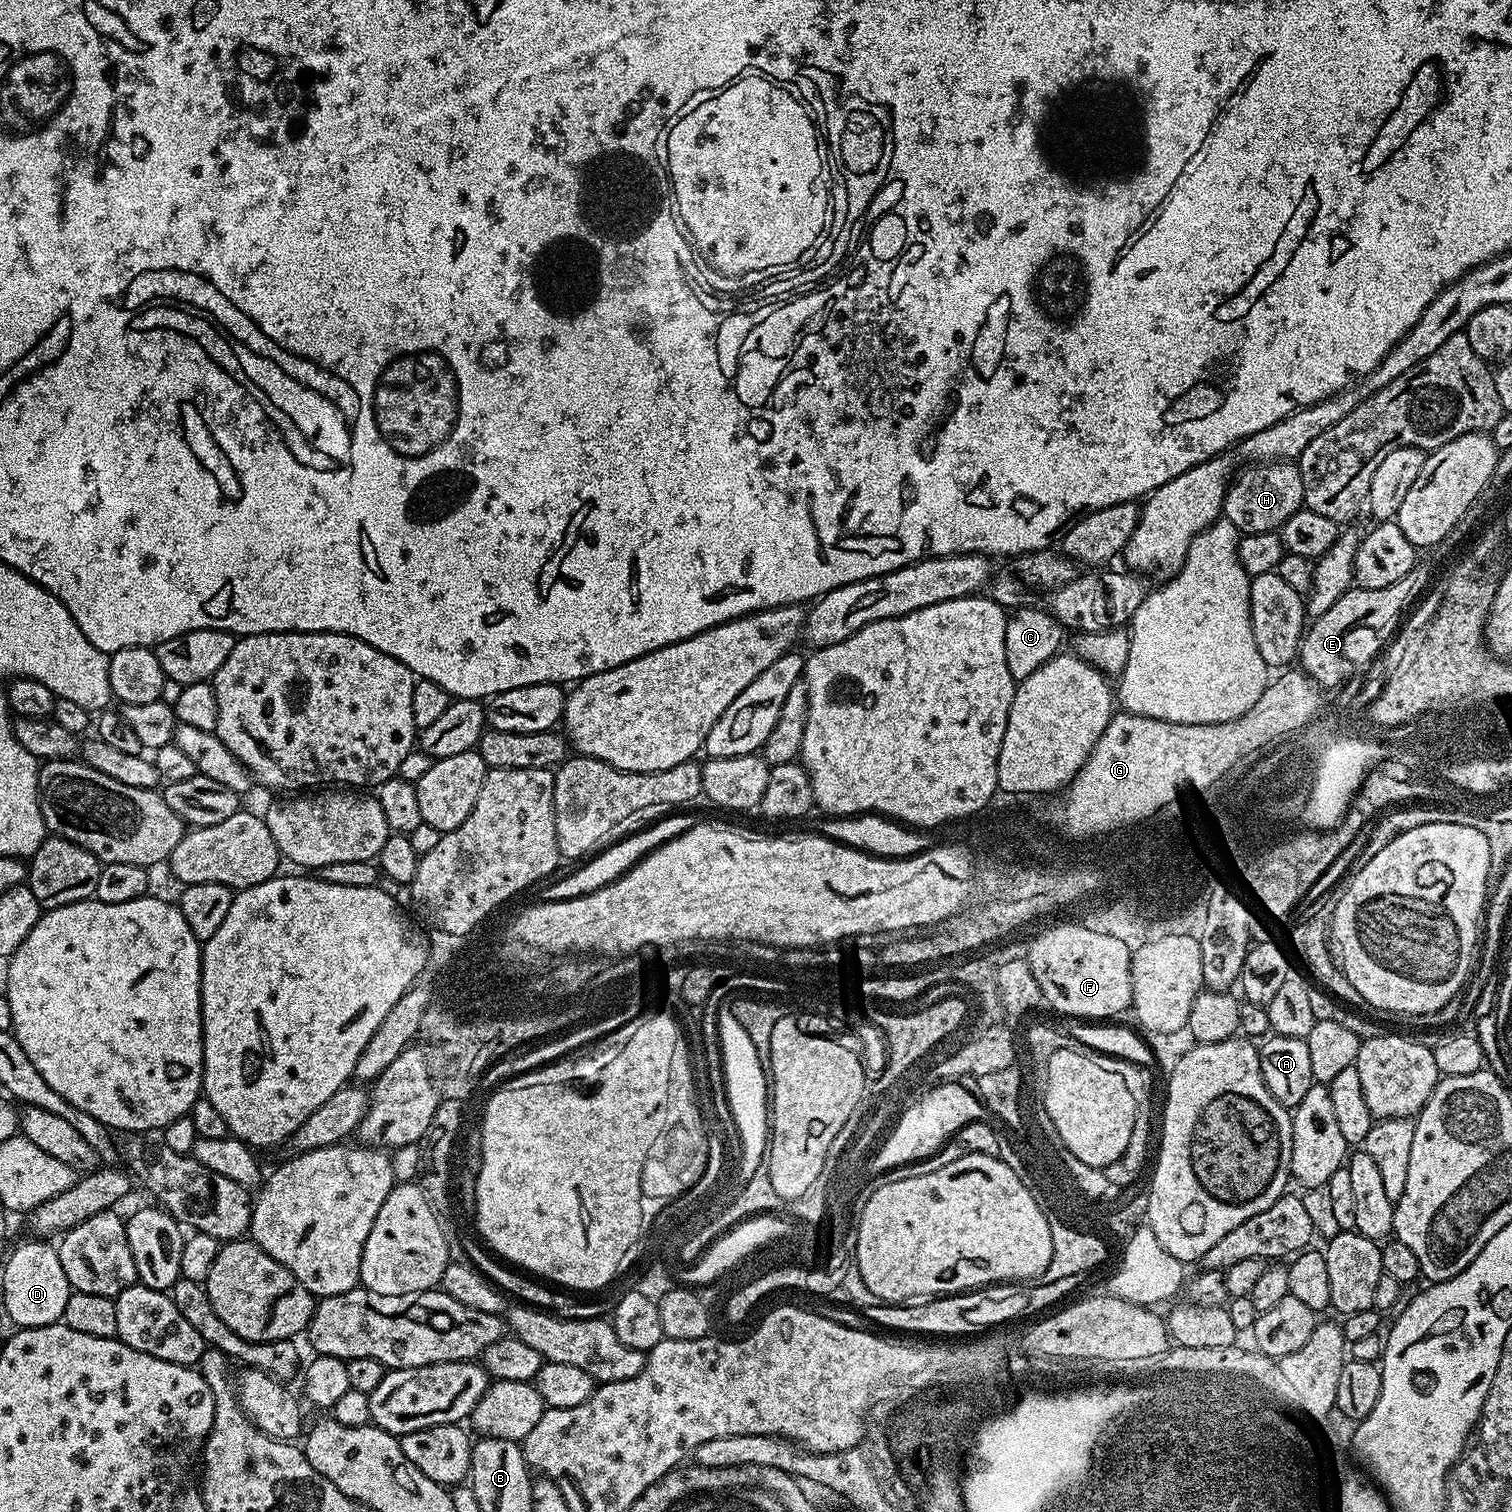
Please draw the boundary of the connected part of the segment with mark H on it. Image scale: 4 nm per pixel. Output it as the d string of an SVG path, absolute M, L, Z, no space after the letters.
M1256 462L1235 473L1224 499L1222 516L1234 522L1241 534L1274 532L1303 507L1302 474L1295 463Z

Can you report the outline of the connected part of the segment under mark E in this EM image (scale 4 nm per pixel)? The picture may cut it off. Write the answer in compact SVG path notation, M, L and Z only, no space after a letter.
M1417 562L1410 574L1406 574L1406 578L1390 586L1349 588L1342 594L1342 598L1338 598L1338 602L1334 602L1334 606L1330 606L1330 610L1326 610L1326 614L1315 617L1307 627L1300 642L1299 667L1324 690L1336 688L1339 684L1354 679L1371 664L1373 667L1374 661L1393 639L1402 617L1413 607L1414 602L1425 595L1431 576L1432 572L1424 562Z

